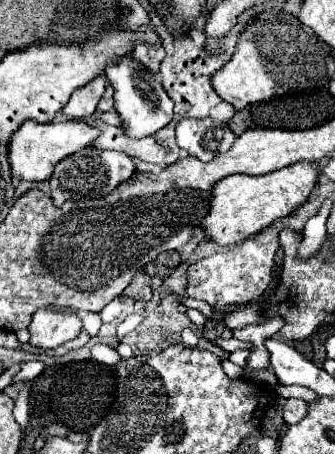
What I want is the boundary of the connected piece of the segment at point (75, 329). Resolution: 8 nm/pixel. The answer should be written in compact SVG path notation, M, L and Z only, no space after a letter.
M36 310L28 326L30 346L58 348L64 342L74 340L82 330L82 322L74 314Z

